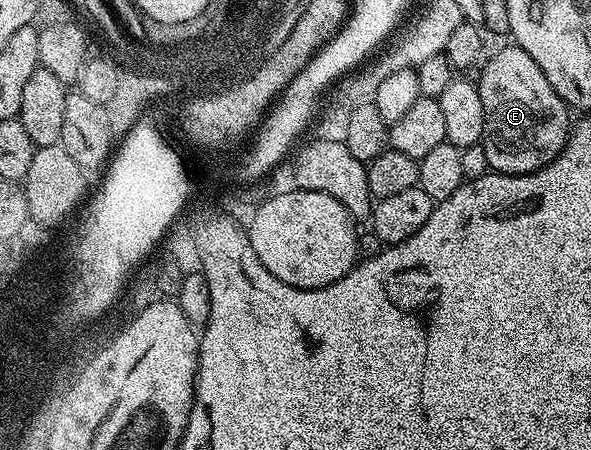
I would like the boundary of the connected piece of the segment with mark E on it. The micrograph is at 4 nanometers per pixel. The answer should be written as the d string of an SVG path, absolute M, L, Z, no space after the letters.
M508 46L486 61L481 79L476 80L485 114L483 146L490 172L526 175L548 165L565 147L571 130L571 111L529 54L522 47Z

